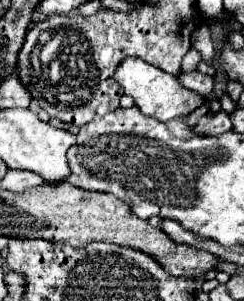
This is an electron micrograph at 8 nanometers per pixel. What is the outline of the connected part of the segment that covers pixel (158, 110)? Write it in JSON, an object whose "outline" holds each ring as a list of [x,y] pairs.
{"outline":[[[124,58],[116,70],[116,82],[122,86],[124,94],[132,96],[136,106],[142,110],[142,114],[146,116],[154,116],[162,122],[168,122],[176,116],[182,116],[182,114],[188,114],[192,110],[196,110],[200,104],[202,104],[202,96],[180,86],[176,76],[140,60],[140,58]]]}

